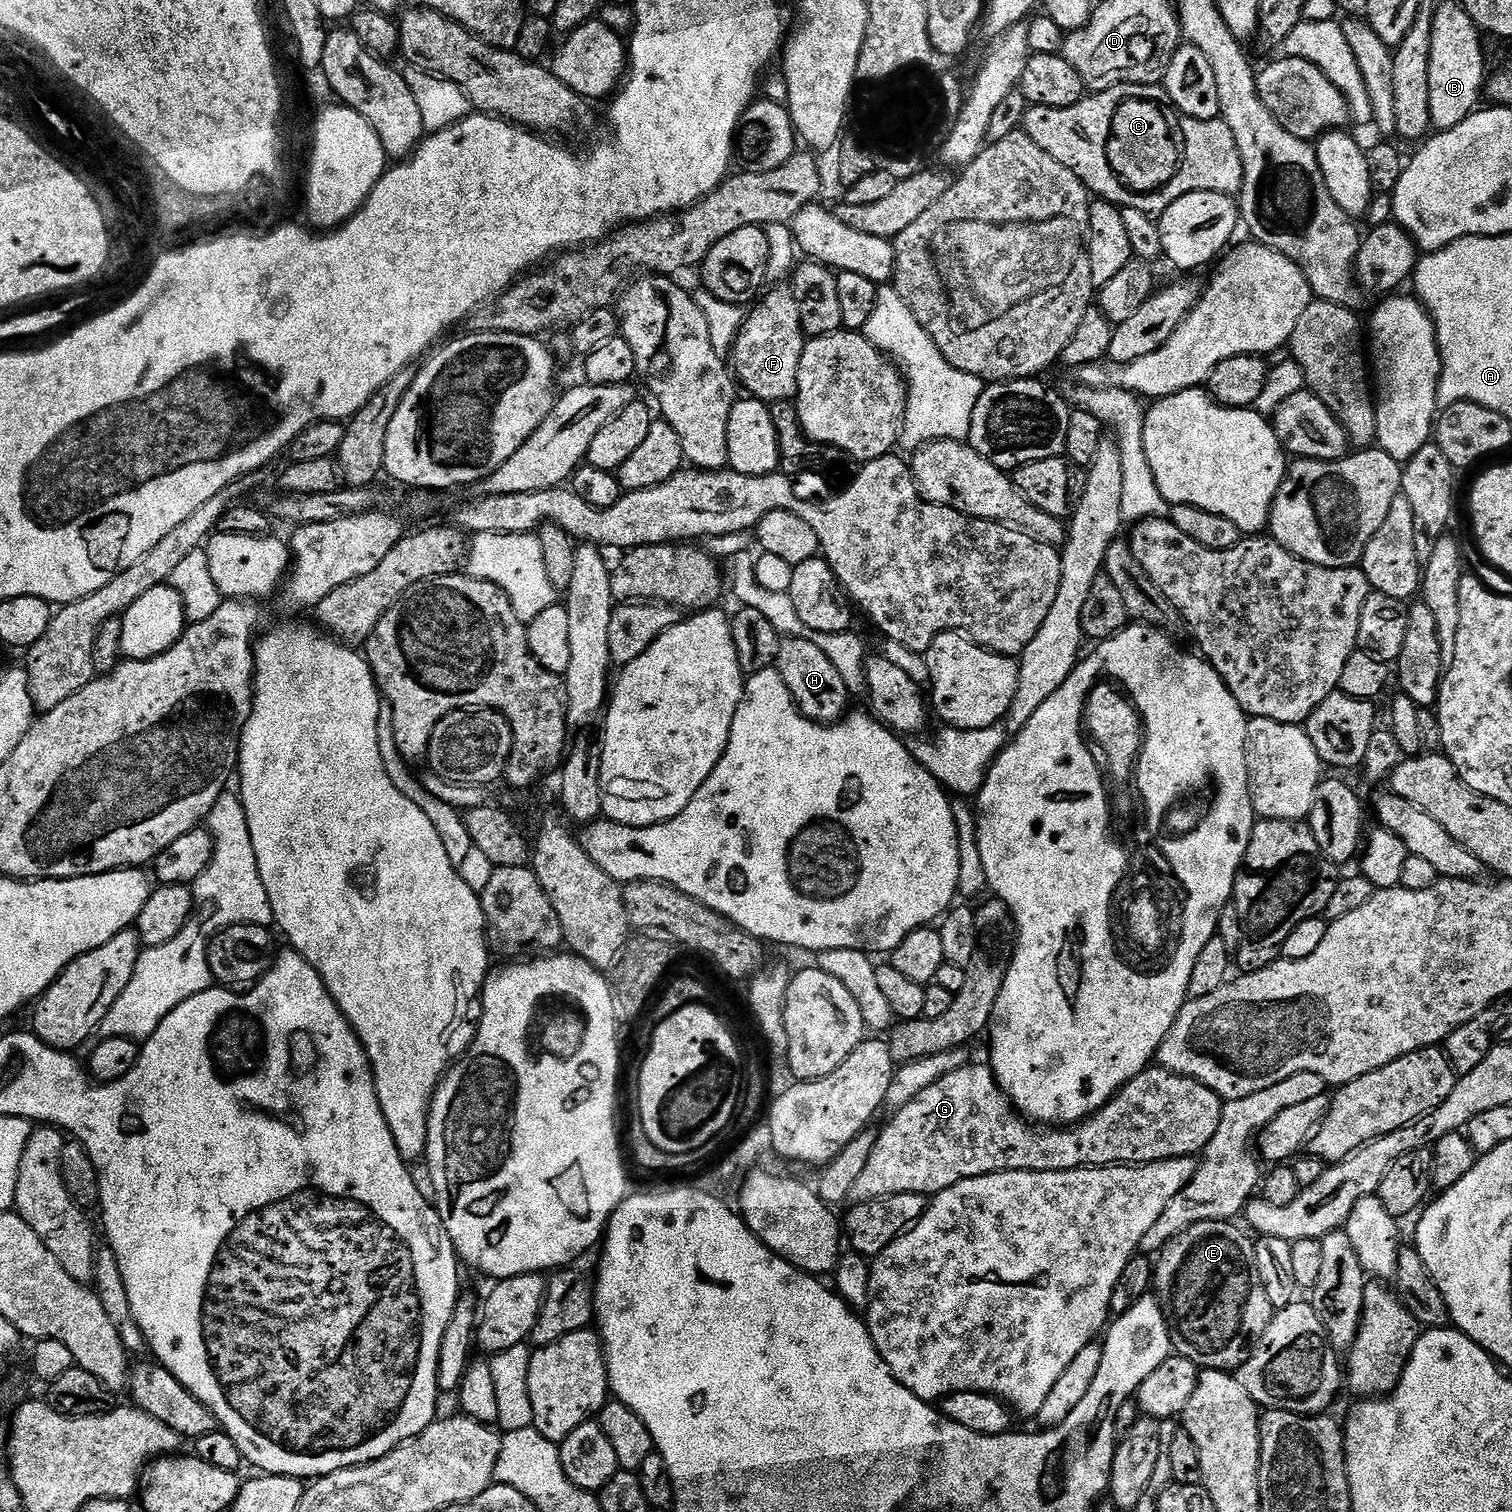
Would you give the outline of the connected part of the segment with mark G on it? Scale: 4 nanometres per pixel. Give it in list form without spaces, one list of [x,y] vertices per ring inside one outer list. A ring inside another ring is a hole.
[[[969,1062],[963,1064],[958,1070],[946,1074],[946,1078],[938,1078],[938,1082],[934,1082],[934,1086],[926,1086],[926,1090],[922,1090],[922,1094],[918,1094],[918,1098],[914,1098],[914,1102],[906,1102],[906,1106],[895,1109],[891,1113],[892,1121],[884,1129],[879,1129],[876,1145],[873,1152],[870,1153],[870,1159],[867,1160],[862,1174],[856,1179],[851,1199],[855,1202],[866,1202],[867,1200],[886,1198],[894,1194],[922,1194],[931,1198],[937,1192],[946,1190],[966,1178],[974,1178],[982,1174],[994,1174],[995,1172],[1013,1172],[1014,1170],[1065,1172],[1075,1168],[1110,1168],[1113,1164],[1135,1166],[1138,1164],[1149,1164],[1150,1162],[1162,1162],[1170,1158],[1182,1158],[1183,1156],[1195,1157],[1197,1154],[1203,1153],[1204,1147],[1211,1142],[1214,1134],[1218,1134],[1218,1122],[1222,1118],[1224,1106],[1225,1101],[1221,1100],[1218,1094],[1214,1094],[1214,1090],[1210,1090],[1210,1086],[1202,1086],[1202,1082],[1198,1082],[1194,1078],[1167,1072],[1166,1069],[1159,1066],[1149,1066],[1145,1068],[1142,1074],[1138,1074],[1128,1083],[1126,1087],[1120,1089],[1112,1099],[1107,1100],[1087,1120],[1082,1120],[1079,1124],[1071,1126],[1033,1126],[1012,1107],[1011,1100],[1001,1090],[1000,1083],[996,1081],[996,1076],[992,1073],[991,1067],[987,1063],[975,1064],[975,1062]]]

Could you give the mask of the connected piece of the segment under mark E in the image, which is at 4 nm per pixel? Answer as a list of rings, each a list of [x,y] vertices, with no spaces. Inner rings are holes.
[[[1226,1220],[1198,1222],[1170,1238],[1154,1260],[1154,1295],[1168,1323],[1175,1355],[1190,1358],[1190,1362],[1201,1369],[1241,1368],[1248,1361],[1249,1352],[1266,1334],[1266,1326],[1270,1326],[1274,1315],[1270,1298],[1266,1298],[1266,1286],[1262,1286],[1262,1278],[1258,1278],[1253,1237],[1243,1227],[1236,1226]]]

